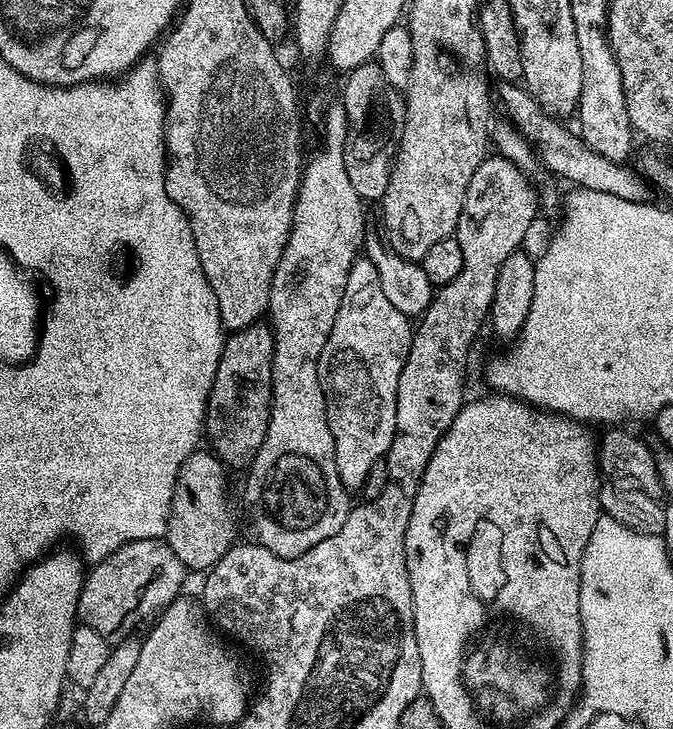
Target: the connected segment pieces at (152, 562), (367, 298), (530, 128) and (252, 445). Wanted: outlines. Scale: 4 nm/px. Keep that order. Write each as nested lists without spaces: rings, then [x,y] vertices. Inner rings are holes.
[[[163,539],[130,542],[114,550],[105,560],[91,565],[76,607],[79,623],[90,630],[98,630],[109,642],[131,637],[139,620],[146,619],[151,612],[162,613],[181,595],[184,575],[184,564],[178,562],[178,554],[174,554]]]
[[[357,258],[354,266],[350,266],[350,278],[346,278],[346,290],[342,294],[342,306],[338,306],[338,318],[334,318],[334,330],[330,330],[330,338],[326,338],[326,346],[322,346],[320,357],[316,363],[318,366],[318,378],[322,386],[322,394],[324,395],[324,403],[326,404],[330,434],[334,434],[334,458],[338,466],[338,478],[343,482],[344,487],[349,490],[355,490],[355,488],[363,489],[368,483],[368,475],[372,467],[375,464],[381,463],[388,455],[390,442],[396,433],[398,378],[402,374],[402,366],[408,357],[413,335],[414,328],[410,323],[409,317],[404,316],[402,310],[394,310],[393,304],[386,298],[386,293],[383,292],[382,286],[378,282],[378,270],[374,266],[374,262],[370,262],[367,258]]]
[[[504,82],[499,85],[500,102],[505,110],[505,117],[516,127],[516,131],[532,145],[539,163],[544,164],[556,176],[564,180],[573,180],[576,186],[583,186],[592,190],[602,190],[606,194],[614,194],[618,198],[638,200],[641,202],[649,199],[649,185],[645,177],[635,167],[625,166],[619,160],[602,158],[590,146],[580,139],[575,131],[567,132],[559,119],[553,119],[540,108],[533,99],[528,89],[516,82]]]
[[[257,322],[242,330],[231,333],[225,339],[224,349],[220,352],[218,370],[212,379],[208,407],[204,417],[203,431],[209,440],[211,451],[220,457],[221,464],[247,465],[253,459],[256,449],[262,446],[268,429],[268,412],[272,408],[272,355],[274,354],[274,338],[271,327],[267,323]]]

